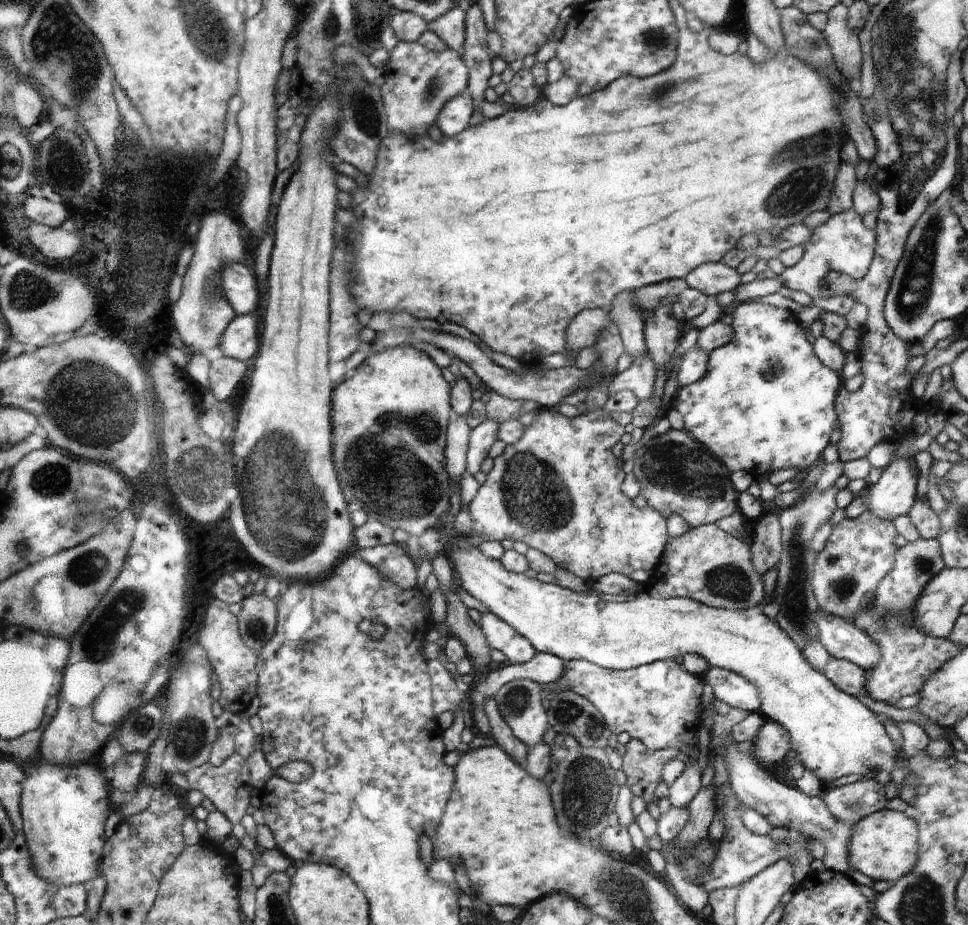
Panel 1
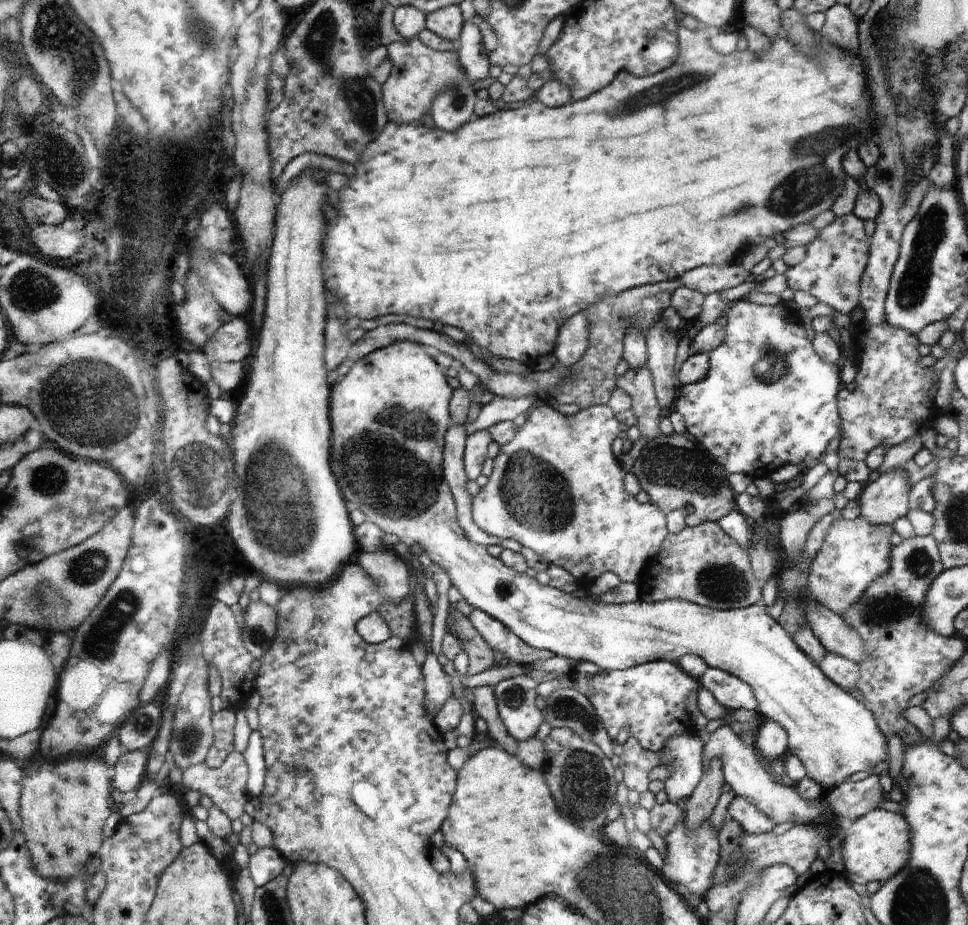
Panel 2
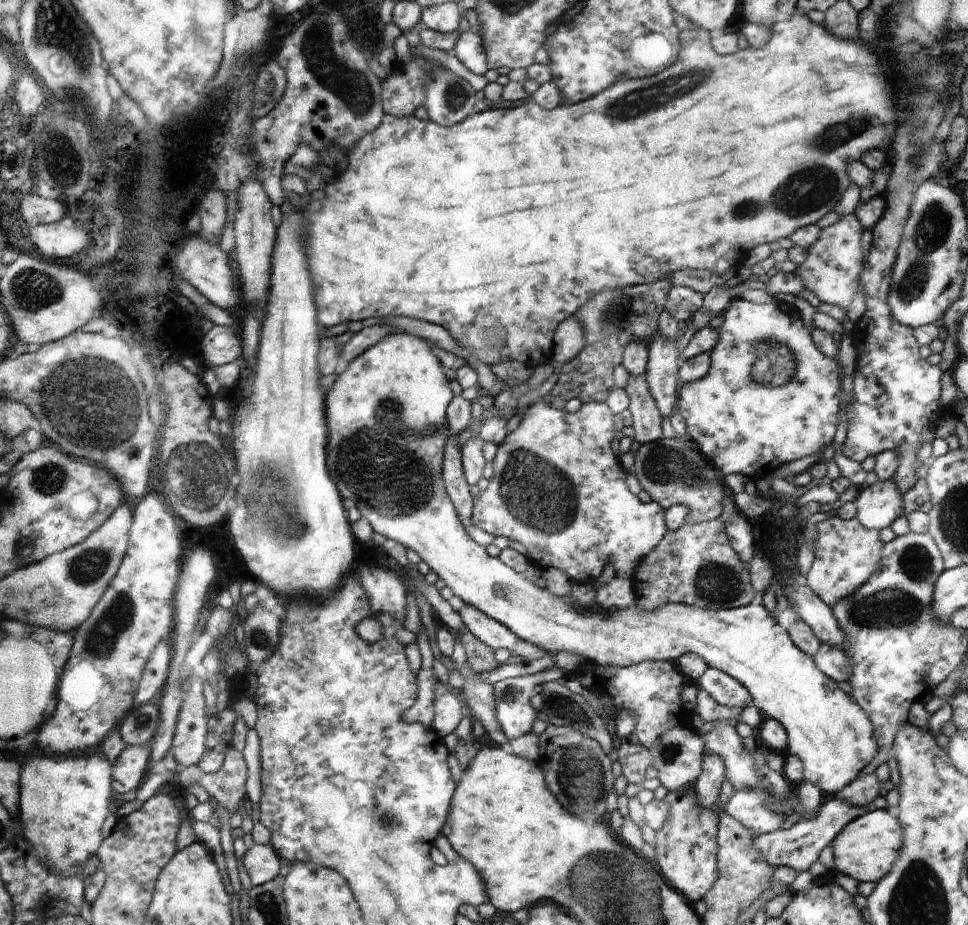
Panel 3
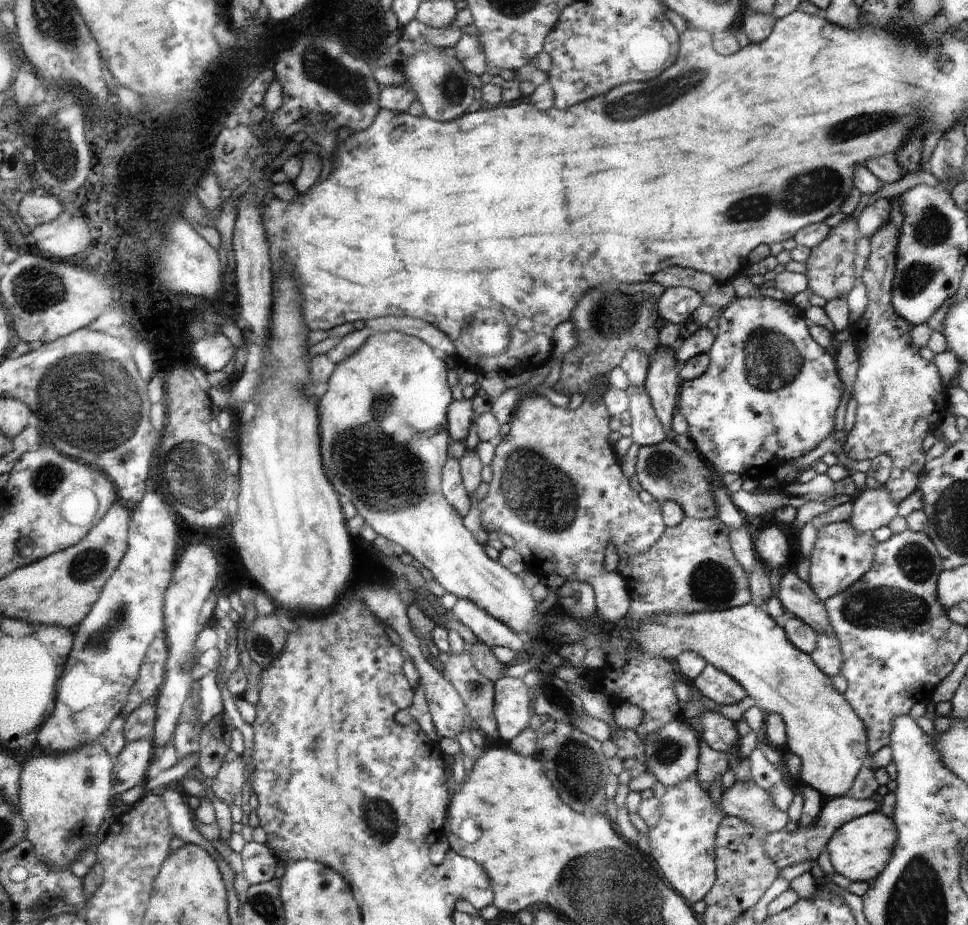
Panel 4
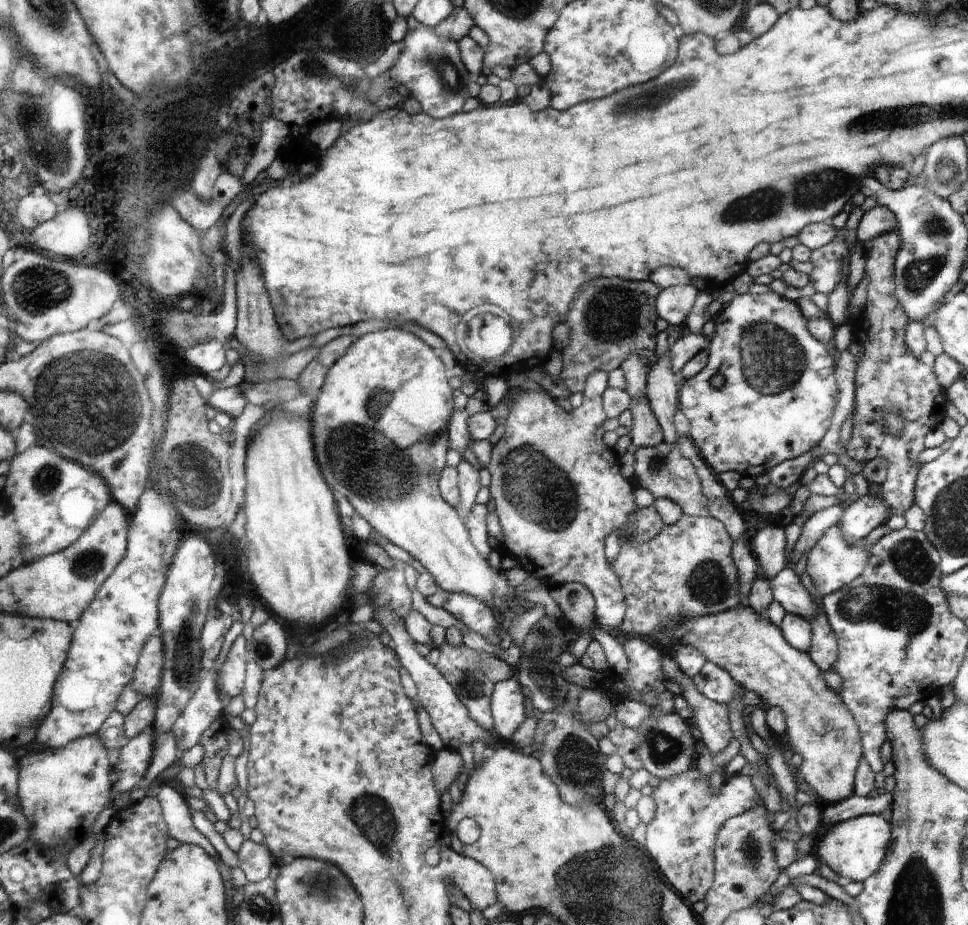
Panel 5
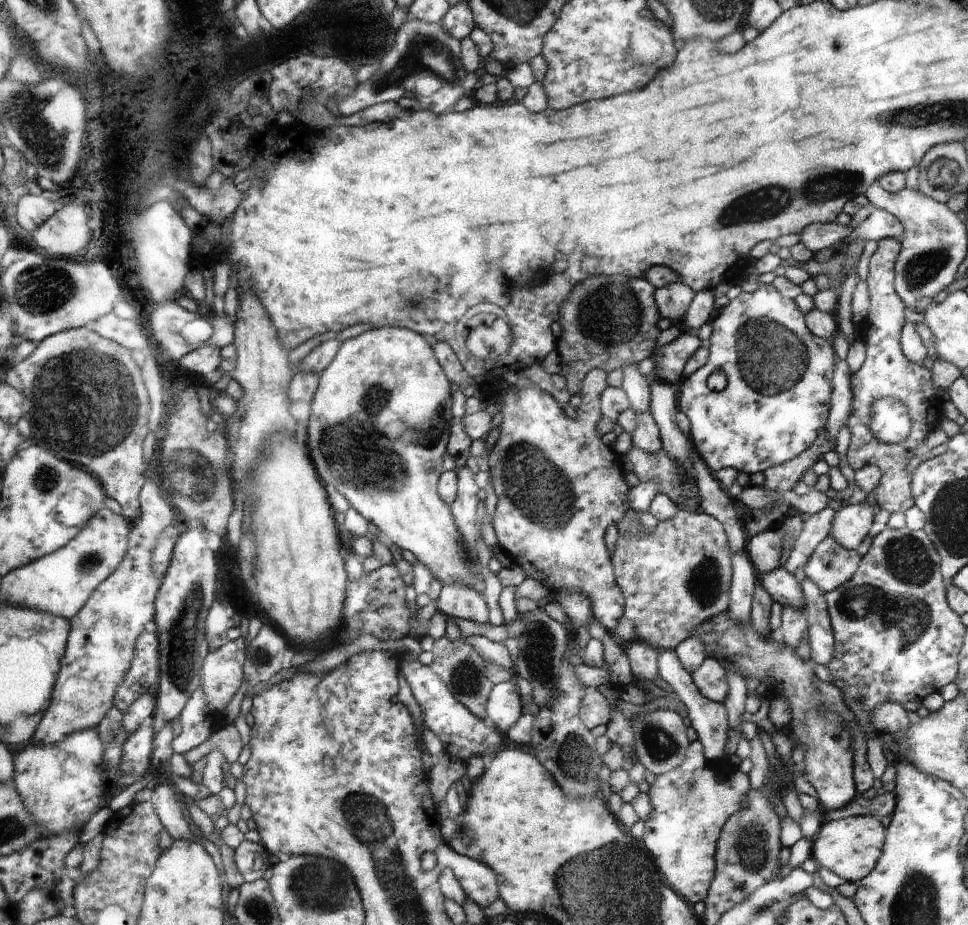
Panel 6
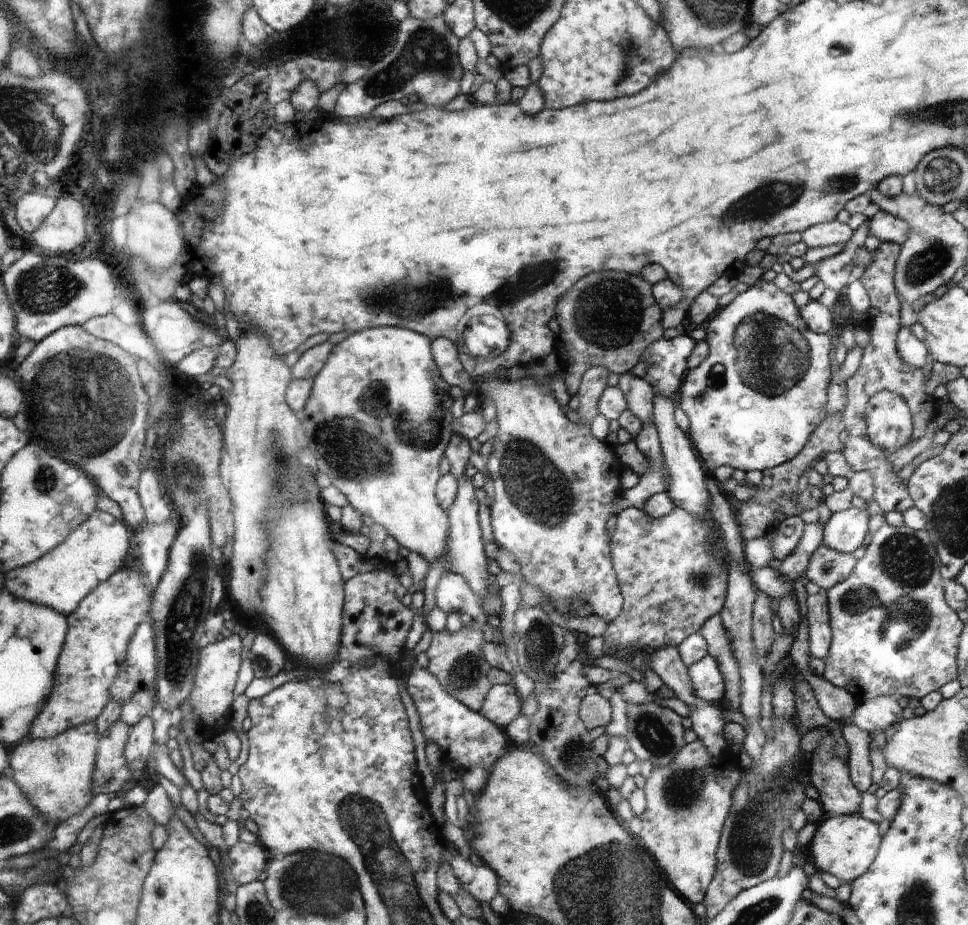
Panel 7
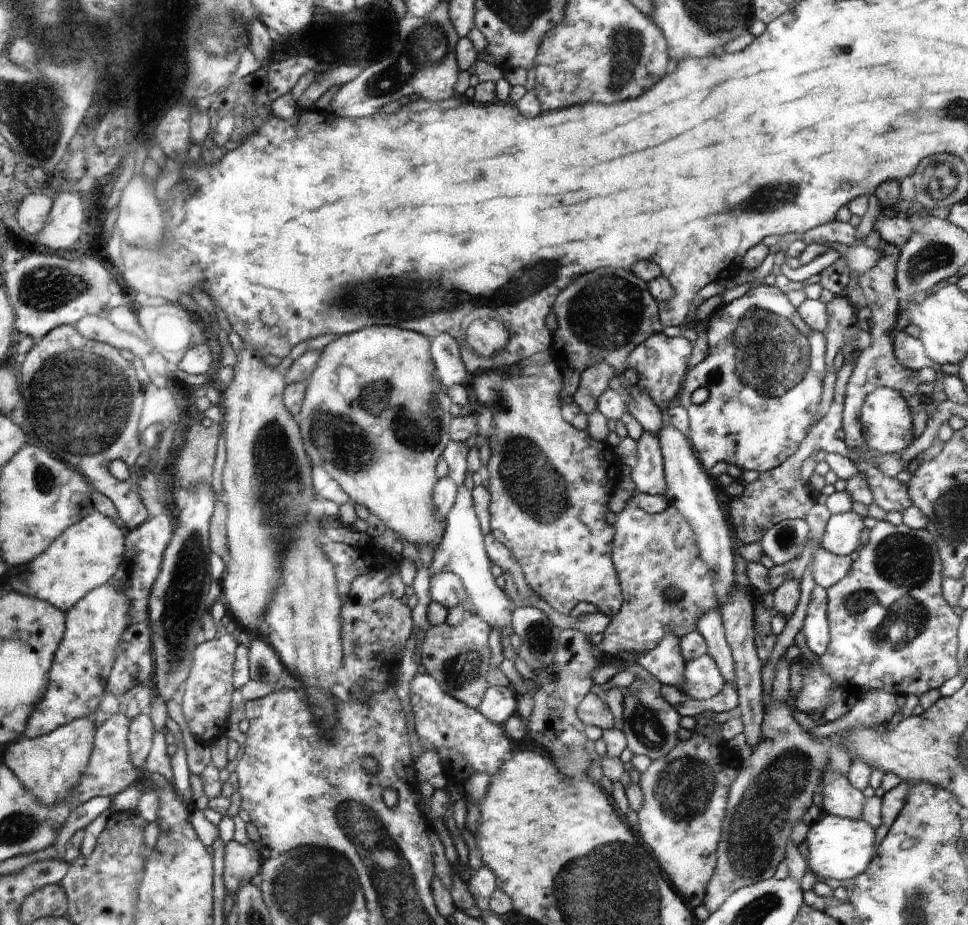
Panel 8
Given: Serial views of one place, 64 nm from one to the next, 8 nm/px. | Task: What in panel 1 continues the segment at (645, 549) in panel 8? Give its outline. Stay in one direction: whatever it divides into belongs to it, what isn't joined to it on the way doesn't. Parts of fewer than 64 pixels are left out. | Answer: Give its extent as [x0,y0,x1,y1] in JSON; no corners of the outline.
[643,523,766,610]

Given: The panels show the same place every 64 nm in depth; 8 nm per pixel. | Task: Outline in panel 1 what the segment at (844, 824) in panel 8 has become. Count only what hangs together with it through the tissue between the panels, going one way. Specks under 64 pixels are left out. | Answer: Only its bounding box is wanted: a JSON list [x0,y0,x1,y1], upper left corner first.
[850,809,920,883]

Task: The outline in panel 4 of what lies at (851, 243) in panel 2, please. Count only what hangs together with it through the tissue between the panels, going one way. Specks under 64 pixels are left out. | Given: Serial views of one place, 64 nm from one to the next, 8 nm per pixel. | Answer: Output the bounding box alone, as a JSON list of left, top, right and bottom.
[806,216,861,300]

